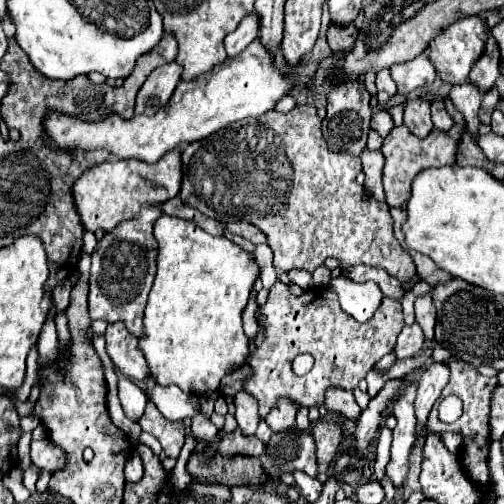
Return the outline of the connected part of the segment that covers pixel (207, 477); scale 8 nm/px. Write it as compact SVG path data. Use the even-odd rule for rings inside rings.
M192 454L186 470L190 476L200 478L208 484L224 484L228 488L232 486L262 486L268 482L268 474L264 474L262 462L258 458L222 458L216 454L210 462L202 460L200 454Z

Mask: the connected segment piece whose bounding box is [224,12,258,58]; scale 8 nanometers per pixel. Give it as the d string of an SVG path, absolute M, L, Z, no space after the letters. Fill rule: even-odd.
M252 12L240 22L240 26L234 32L230 32L224 38L224 48L228 58L234 58L236 54L240 54L252 40L256 40L256 36L258 36L258 18Z

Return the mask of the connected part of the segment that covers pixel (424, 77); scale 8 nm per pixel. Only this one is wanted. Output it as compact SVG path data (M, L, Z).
M422 54L418 58L410 60L410 62L392 66L390 72L392 72L392 80L398 86L400 96L408 96L416 88L430 86L434 82L434 78L436 78L436 68Z

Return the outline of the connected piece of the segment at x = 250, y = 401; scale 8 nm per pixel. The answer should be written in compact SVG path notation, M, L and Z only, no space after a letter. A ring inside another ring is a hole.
M238 392L234 396L234 406L236 406L238 428L244 430L244 434L254 434L262 420L258 414L256 398L252 398L252 394L248 394L248 392Z

